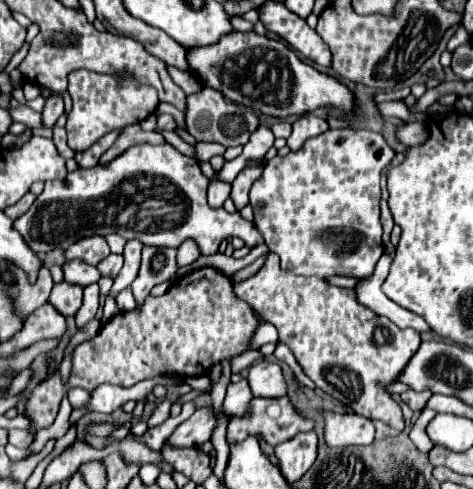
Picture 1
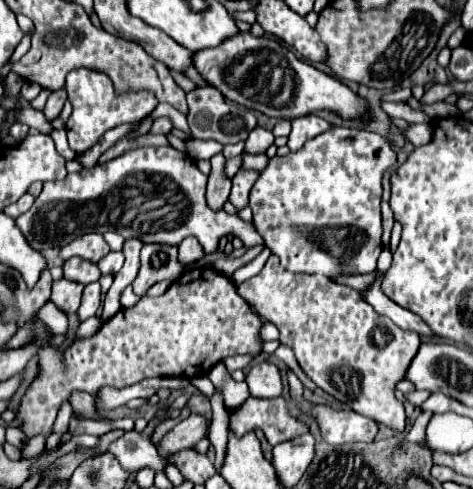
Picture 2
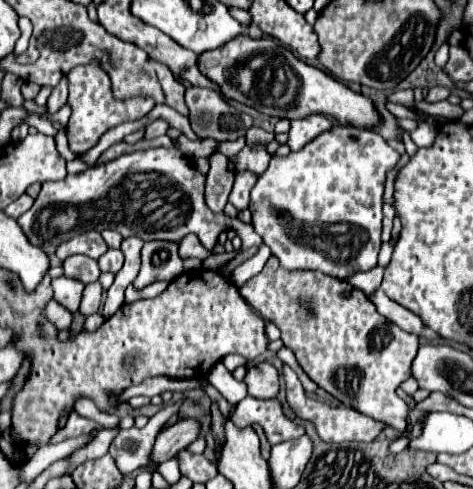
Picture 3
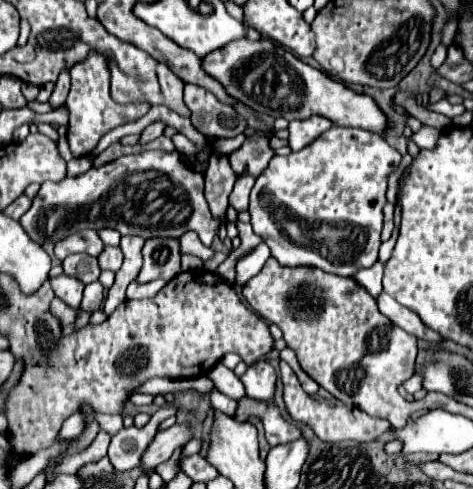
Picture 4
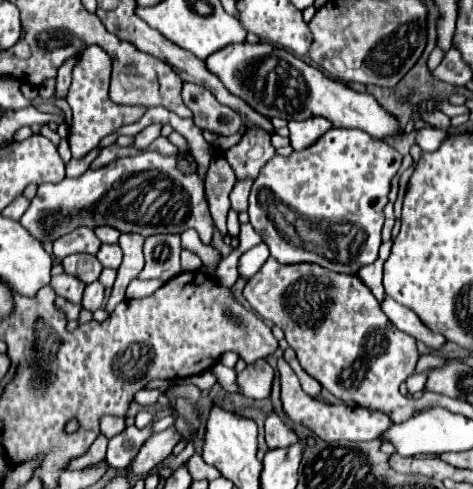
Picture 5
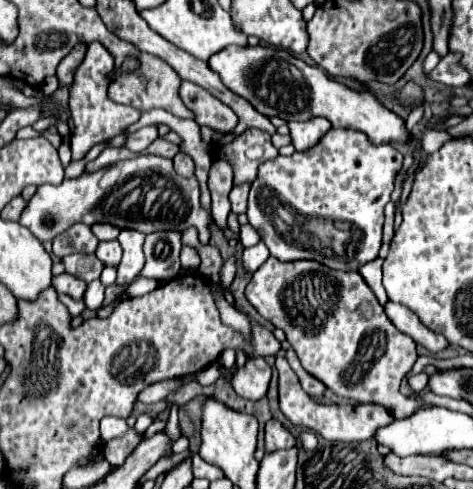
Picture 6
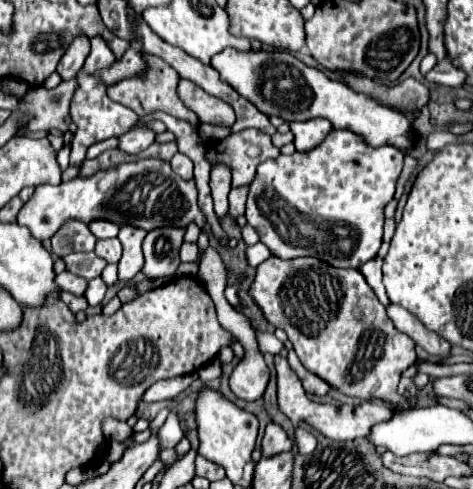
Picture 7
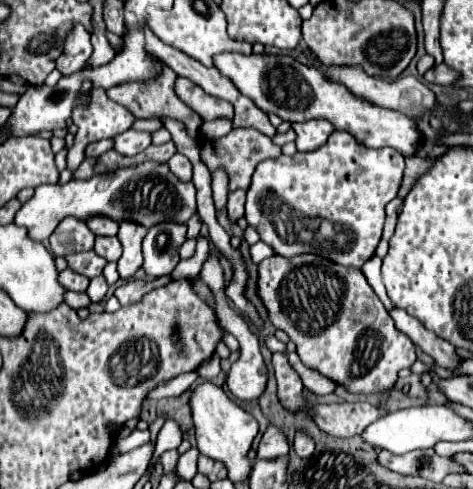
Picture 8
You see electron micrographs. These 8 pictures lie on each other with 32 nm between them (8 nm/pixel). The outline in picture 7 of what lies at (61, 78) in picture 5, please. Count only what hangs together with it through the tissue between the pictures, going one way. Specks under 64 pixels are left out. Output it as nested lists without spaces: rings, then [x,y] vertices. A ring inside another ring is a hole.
[[[80,32],[76,36],[76,40],[72,40],[72,44],[66,48],[64,56],[60,58],[60,64],[58,64],[58,74],[68,80],[72,76],[76,76],[80,72],[80,68],[84,66],[84,60],[88,58],[88,52],[90,52],[90,40],[88,36],[84,36],[84,32]]]

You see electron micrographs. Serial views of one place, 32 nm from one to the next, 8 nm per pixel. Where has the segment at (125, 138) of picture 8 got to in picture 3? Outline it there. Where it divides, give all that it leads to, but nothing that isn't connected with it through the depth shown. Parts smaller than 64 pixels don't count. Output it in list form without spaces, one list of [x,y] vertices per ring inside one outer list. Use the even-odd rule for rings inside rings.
[[[156,120],[156,122],[152,122],[152,124],[146,128],[144,138],[146,138],[146,140],[148,140],[148,138],[156,138],[156,136],[160,136],[160,134],[166,134],[166,130],[168,130],[168,124],[166,124],[164,120]]]

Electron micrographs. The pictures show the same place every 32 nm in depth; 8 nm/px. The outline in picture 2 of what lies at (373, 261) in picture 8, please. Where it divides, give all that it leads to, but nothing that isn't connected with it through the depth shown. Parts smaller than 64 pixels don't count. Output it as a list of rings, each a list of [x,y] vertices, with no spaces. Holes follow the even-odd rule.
[[[374,270],[374,272],[370,272],[370,274],[352,274],[352,276],[338,276],[338,278],[334,278],[336,282],[340,282],[340,284],[346,284],[346,286],[352,286],[352,288],[356,288],[356,290],[364,290],[364,288],[368,288],[368,284],[372,284],[372,280],[376,280],[376,276],[378,276],[378,272]]]

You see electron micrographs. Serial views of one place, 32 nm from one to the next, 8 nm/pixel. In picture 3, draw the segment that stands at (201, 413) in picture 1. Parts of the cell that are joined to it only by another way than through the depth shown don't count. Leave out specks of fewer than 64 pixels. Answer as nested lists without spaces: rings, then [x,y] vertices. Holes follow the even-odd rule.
[[[180,420],[170,428],[164,428],[158,432],[156,442],[150,452],[150,462],[160,464],[172,458],[176,452],[184,450],[190,442],[194,442],[198,436],[198,422],[196,420]]]

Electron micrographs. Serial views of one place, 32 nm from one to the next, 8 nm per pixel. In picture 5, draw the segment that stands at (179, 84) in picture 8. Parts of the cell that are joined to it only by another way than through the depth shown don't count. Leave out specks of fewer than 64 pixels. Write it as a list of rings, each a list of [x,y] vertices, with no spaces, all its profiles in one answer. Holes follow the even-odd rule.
[[[184,82],[182,98],[184,98],[184,104],[192,110],[194,124],[200,130],[210,130],[222,136],[230,136],[238,132],[242,124],[240,116],[232,108],[222,106],[206,88]]]

